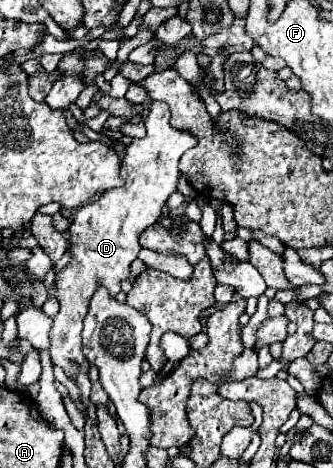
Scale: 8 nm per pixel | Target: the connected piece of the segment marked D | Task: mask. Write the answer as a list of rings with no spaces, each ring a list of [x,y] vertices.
[[[154,101],[148,111],[150,113],[144,121],[146,137],[132,141],[124,155],[124,187],[108,189],[98,199],[80,207],[68,227],[72,261],[56,277],[60,311],[50,329],[50,357],[52,363],[60,365],[70,379],[76,379],[78,373],[88,373],[90,369],[90,361],[82,353],[80,333],[94,291],[98,287],[106,287],[110,297],[120,293],[120,283],[130,277],[130,263],[142,249],[138,241],[140,235],[156,223],[166,199],[178,189],[178,161],[182,153],[196,145],[196,139],[190,133],[178,131],[170,125],[166,103]]]

